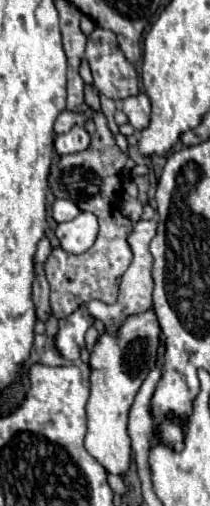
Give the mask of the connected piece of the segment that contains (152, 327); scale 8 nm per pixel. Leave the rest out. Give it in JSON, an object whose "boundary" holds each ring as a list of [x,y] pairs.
{"boundary":[[[153,309],[145,313],[137,313],[127,317],[123,327],[119,329],[119,337],[111,337],[105,333],[91,353],[91,397],[87,401],[87,433],[85,433],[85,449],[91,457],[97,459],[99,465],[105,467],[111,475],[125,475],[133,461],[131,437],[127,433],[129,409],[135,401],[135,395],[145,381],[151,365],[157,357],[161,327]]]}

